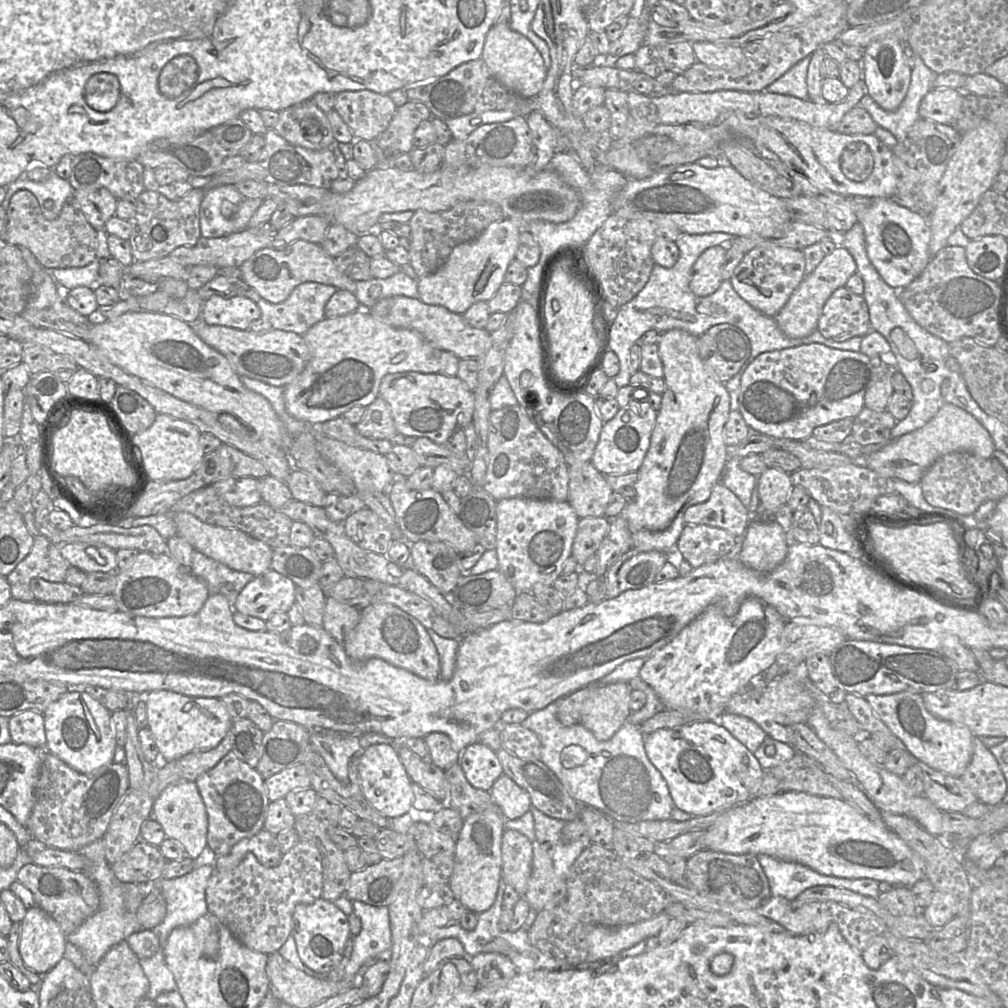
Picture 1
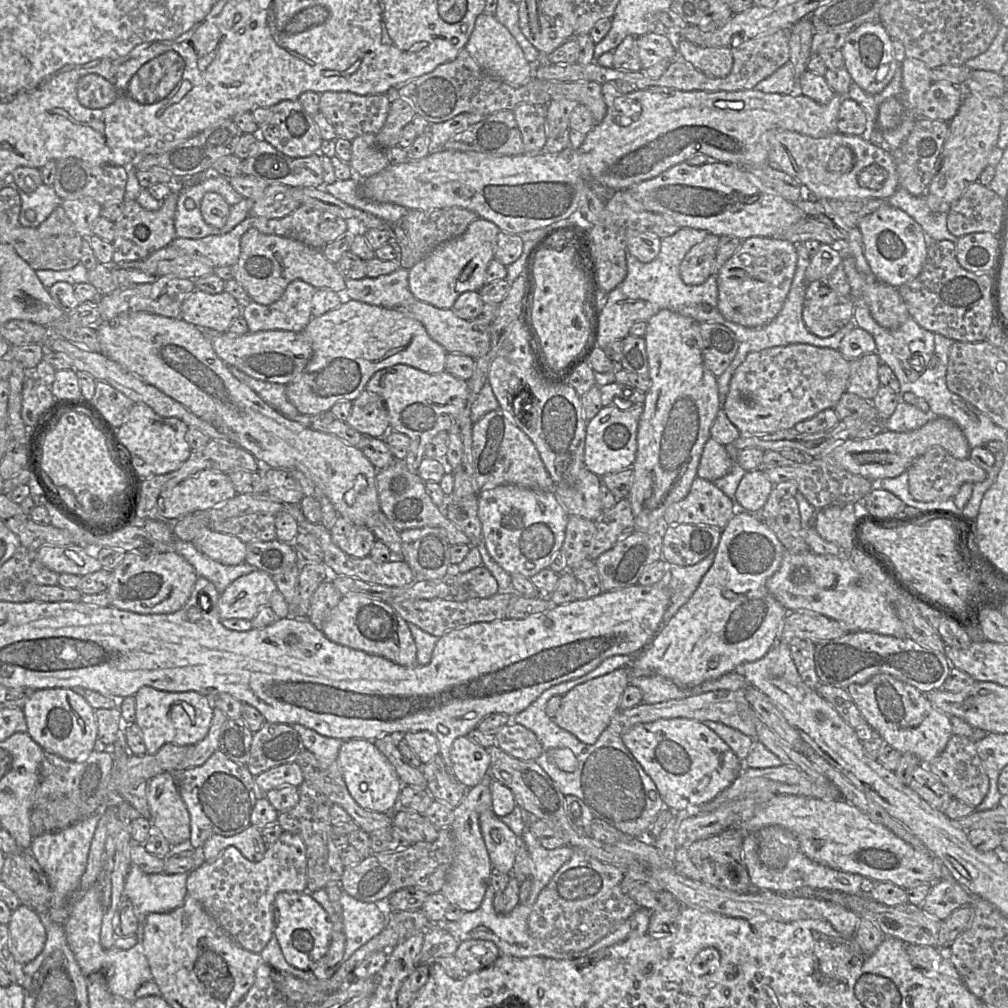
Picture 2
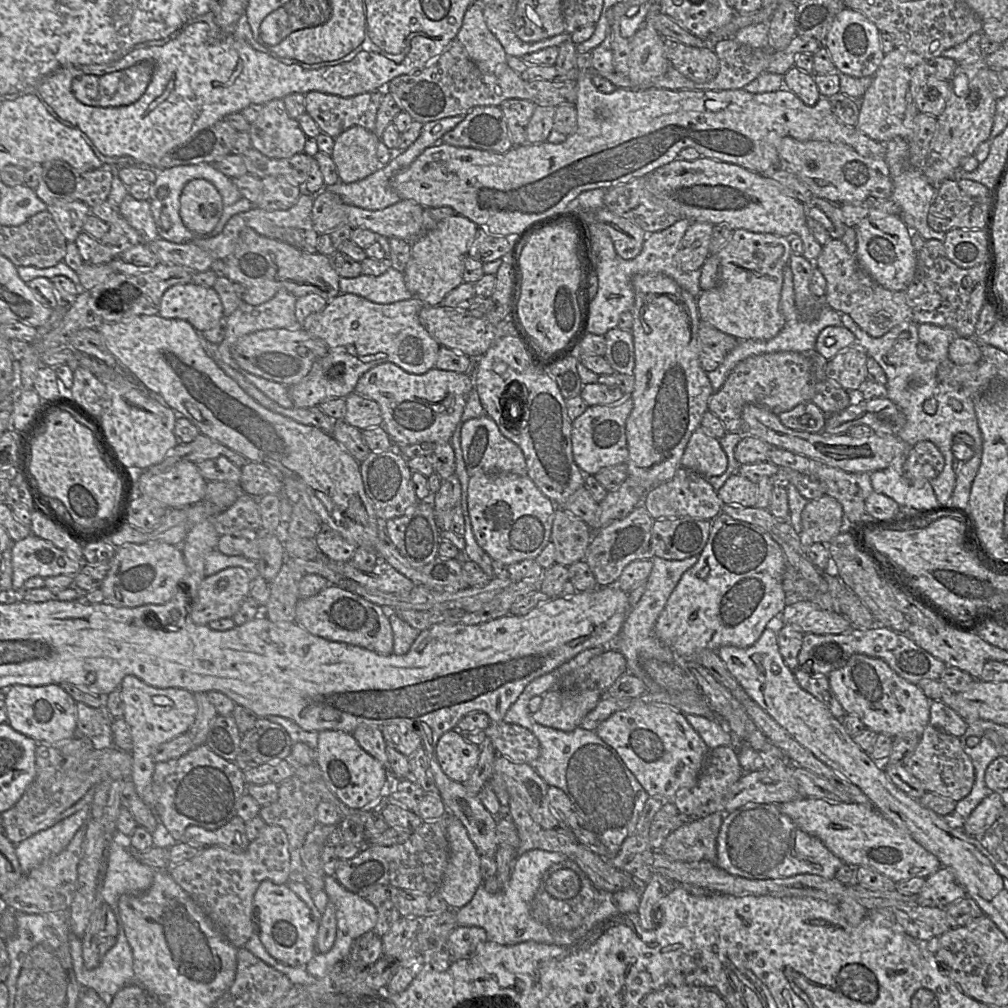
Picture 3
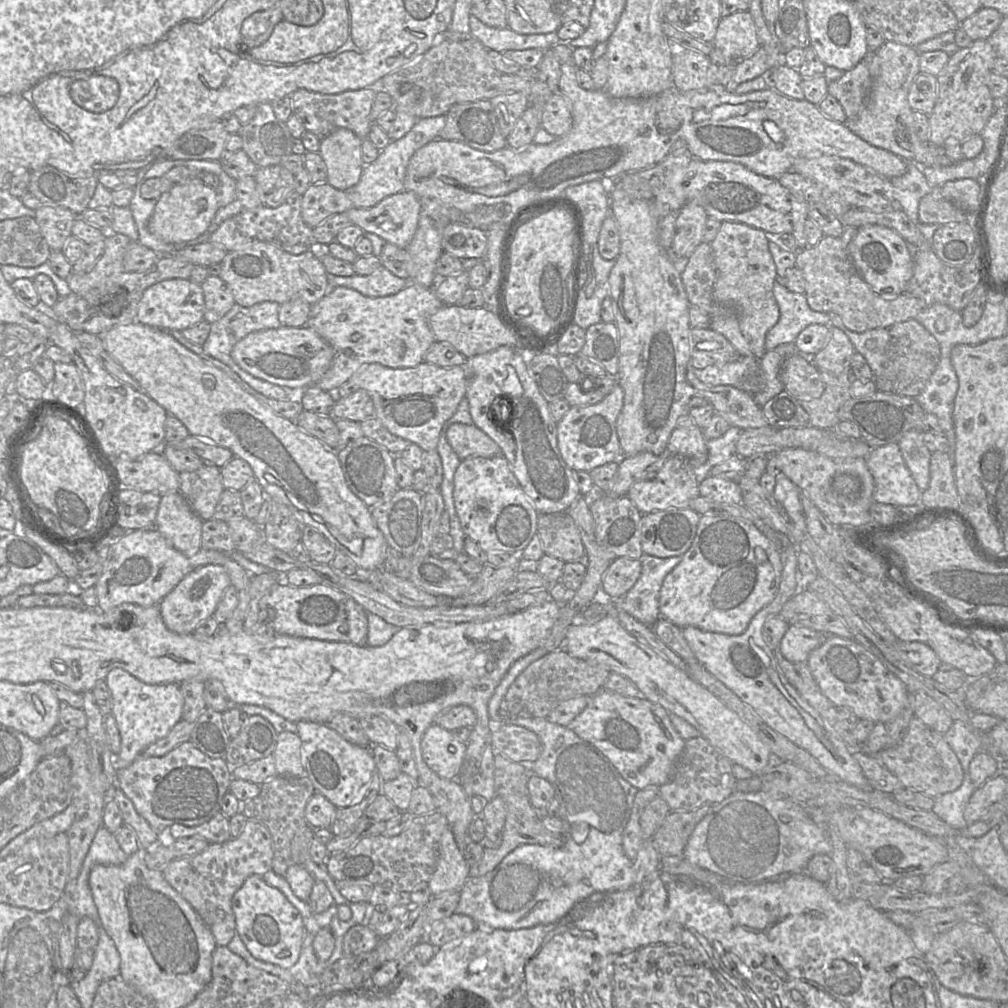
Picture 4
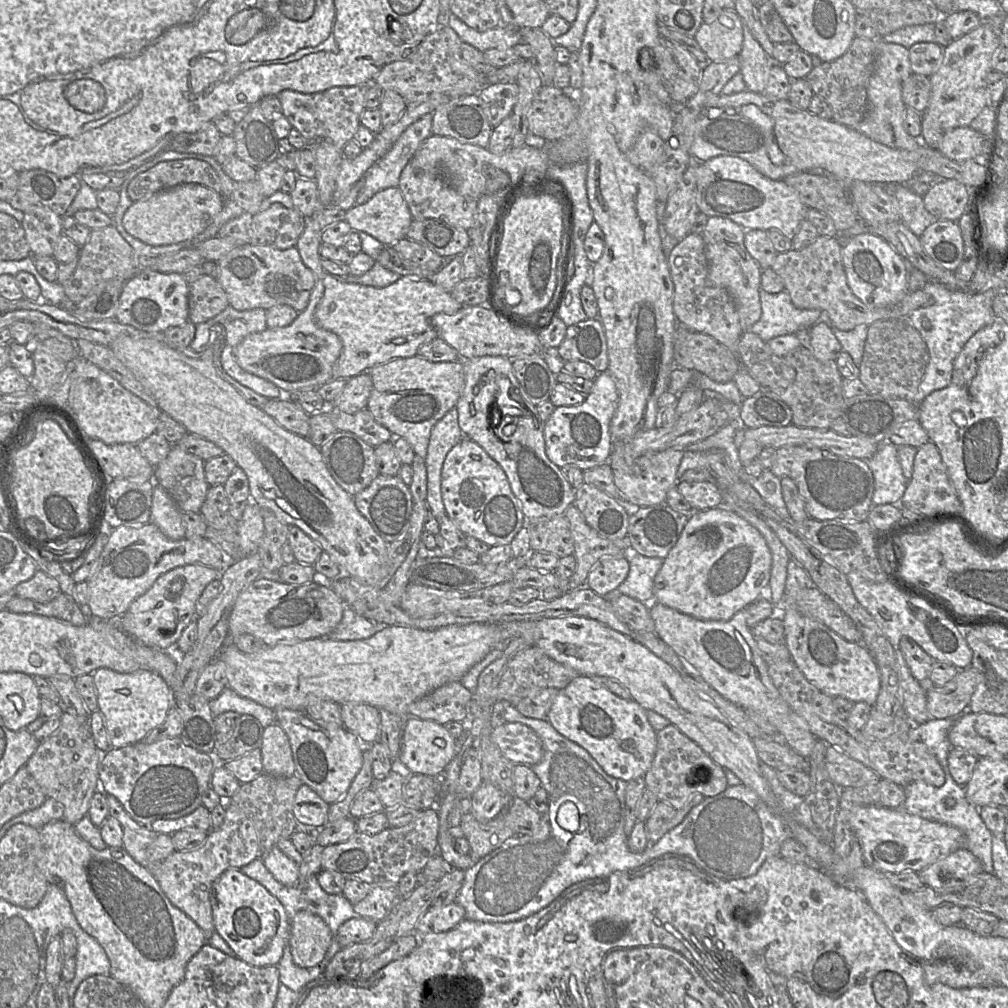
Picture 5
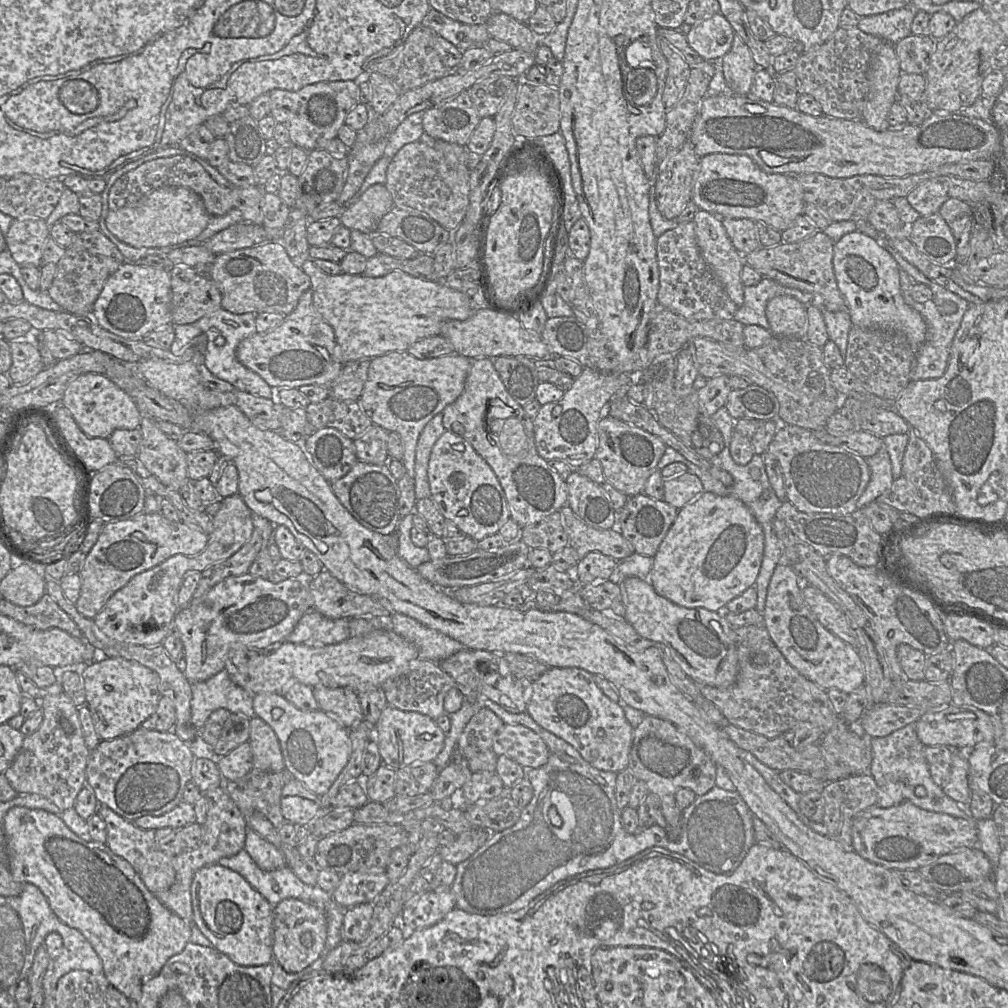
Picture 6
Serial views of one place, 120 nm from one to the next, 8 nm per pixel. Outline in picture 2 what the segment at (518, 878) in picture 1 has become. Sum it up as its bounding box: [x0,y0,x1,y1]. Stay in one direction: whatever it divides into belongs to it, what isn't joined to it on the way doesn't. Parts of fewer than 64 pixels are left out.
[479,809,520,875]

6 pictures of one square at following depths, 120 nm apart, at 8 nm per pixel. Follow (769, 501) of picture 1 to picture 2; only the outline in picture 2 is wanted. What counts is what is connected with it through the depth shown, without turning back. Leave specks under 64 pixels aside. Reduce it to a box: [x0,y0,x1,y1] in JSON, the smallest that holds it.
[735,469,773,515]

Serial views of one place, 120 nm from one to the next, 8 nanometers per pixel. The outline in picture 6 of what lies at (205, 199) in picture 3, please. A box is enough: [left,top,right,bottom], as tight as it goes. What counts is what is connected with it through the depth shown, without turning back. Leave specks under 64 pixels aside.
[105,187,210,247]

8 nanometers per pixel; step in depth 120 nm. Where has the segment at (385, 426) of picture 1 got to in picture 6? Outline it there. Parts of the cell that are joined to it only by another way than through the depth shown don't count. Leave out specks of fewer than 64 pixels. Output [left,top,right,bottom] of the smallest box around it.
[330,359,371,401]

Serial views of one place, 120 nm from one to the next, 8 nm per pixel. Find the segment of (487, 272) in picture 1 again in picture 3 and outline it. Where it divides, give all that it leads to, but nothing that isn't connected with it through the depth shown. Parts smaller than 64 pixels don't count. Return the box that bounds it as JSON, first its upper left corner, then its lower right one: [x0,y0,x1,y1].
[404,214,479,306]

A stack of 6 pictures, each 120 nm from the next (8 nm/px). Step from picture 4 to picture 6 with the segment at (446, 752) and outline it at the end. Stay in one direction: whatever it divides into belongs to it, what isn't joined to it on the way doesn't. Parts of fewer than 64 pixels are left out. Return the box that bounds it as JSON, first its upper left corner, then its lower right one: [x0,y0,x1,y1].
[370,706,445,771]

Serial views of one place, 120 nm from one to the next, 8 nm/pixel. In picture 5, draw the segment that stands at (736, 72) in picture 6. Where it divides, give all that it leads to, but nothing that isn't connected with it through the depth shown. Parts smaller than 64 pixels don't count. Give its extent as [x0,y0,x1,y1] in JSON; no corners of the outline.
[738,24,778,93]

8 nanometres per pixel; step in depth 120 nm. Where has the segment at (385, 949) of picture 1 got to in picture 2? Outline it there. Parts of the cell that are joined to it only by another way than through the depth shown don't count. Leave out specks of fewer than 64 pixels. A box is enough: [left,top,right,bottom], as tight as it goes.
[342,891,386,961]

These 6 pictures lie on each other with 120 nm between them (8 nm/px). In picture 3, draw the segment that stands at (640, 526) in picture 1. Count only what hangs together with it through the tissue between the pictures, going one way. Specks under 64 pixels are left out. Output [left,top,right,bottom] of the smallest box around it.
[625,274,713,493]

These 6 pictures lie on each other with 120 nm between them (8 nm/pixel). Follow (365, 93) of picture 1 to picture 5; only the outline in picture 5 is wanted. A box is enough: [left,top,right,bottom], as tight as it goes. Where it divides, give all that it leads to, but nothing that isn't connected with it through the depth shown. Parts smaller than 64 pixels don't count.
[277,85,365,149]

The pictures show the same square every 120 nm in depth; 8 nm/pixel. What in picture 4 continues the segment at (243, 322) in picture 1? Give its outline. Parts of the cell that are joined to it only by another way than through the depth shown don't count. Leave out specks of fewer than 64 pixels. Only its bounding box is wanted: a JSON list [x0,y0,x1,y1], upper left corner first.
[136,278,205,330]

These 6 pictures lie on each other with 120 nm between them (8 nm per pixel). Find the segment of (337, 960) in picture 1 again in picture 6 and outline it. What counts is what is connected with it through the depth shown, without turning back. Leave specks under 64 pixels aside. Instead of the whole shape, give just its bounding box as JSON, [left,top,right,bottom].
[191,864,273,966]

